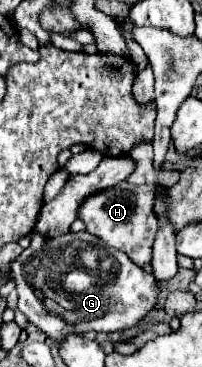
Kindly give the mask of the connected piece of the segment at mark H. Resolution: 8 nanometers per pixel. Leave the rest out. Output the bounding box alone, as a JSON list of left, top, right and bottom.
[79,181,155,267]

